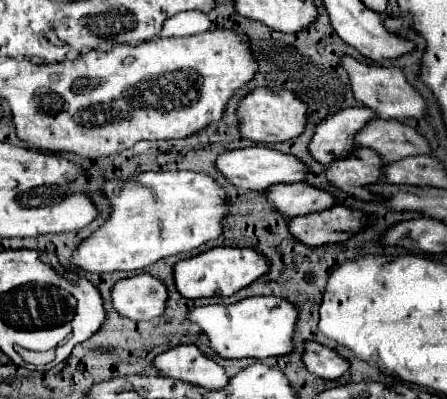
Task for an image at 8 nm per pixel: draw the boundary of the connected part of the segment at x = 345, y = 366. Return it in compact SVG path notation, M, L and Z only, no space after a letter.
M317 342L305 344L303 362L311 374L321 376L325 380L337 380L349 372L349 362L343 356Z

